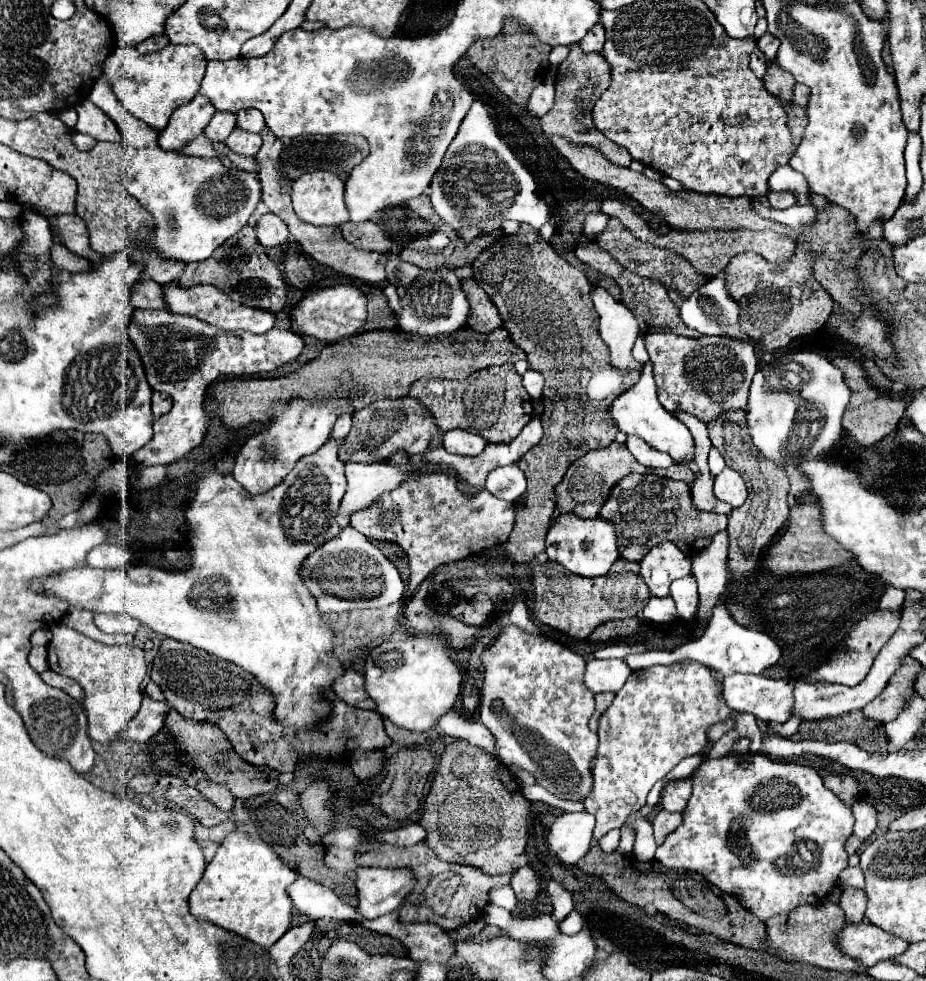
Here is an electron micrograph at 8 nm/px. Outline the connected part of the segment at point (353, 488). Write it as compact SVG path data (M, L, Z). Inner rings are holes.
M413 461L411 468L407 466L389 466L389 464L357 464L345 462L347 476L347 492L341 500L337 522L341 528L349 526L349 516L357 510L373 504L383 492L393 490L409 470L421 471L423 465Z

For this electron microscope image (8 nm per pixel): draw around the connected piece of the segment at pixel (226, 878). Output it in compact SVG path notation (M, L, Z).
M235 830L227 834L215 858L207 864L203 878L191 892L191 914L269 948L291 926L293 902L287 896L287 886L295 878L295 872L281 862L267 842L261 838L251 840L249 834Z

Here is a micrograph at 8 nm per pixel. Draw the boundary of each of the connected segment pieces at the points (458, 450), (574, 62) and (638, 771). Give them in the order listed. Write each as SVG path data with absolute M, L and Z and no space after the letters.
M449 430L443 436L443 448L451 454L461 454L461 456L477 456L485 450L487 440L479 434L467 432L467 430Z
M571 44L569 46L569 56L567 60L559 66L557 70L557 96L555 96L555 106L541 118L541 128L547 136L559 134L569 138L575 144L589 144L597 150L601 150L601 154L611 160L617 166L629 166L631 164L631 156L629 152L625 152L625 148L613 144L609 138L605 138L601 132L597 132L597 128L591 122L591 110L593 104L601 98L601 94L609 88L611 84L611 72L609 72L609 62L601 56L601 52L581 52L579 44Z
M679 662L679 664L671 664L671 666L651 666L645 670L637 670L629 676L627 684L615 694L613 704L607 708L607 712L603 712L603 716L599 720L599 732L597 732L599 734L599 748L597 748L597 758L593 760L593 778L595 778L593 780L593 792L583 802L585 810L597 818L593 838L595 840L601 838L599 846L605 852L617 850L621 834L619 834L619 830L613 830L613 828L621 828L621 824L627 820L627 816L645 804L645 798L647 798L649 790L653 788L653 784L659 782L661 778L665 778L665 774L671 772L683 758L703 752L703 748L707 746L709 726L719 722L719 720L725 720L731 714L737 720L739 736L749 738L751 746L755 744L755 750L751 750L751 752L759 752L761 730L755 722L755 716L729 710L725 706L725 700L721 696L721 688L719 688L713 672L709 668L705 668L703 664Z

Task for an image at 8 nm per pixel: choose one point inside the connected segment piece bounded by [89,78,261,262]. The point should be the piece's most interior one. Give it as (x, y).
(196, 206)

